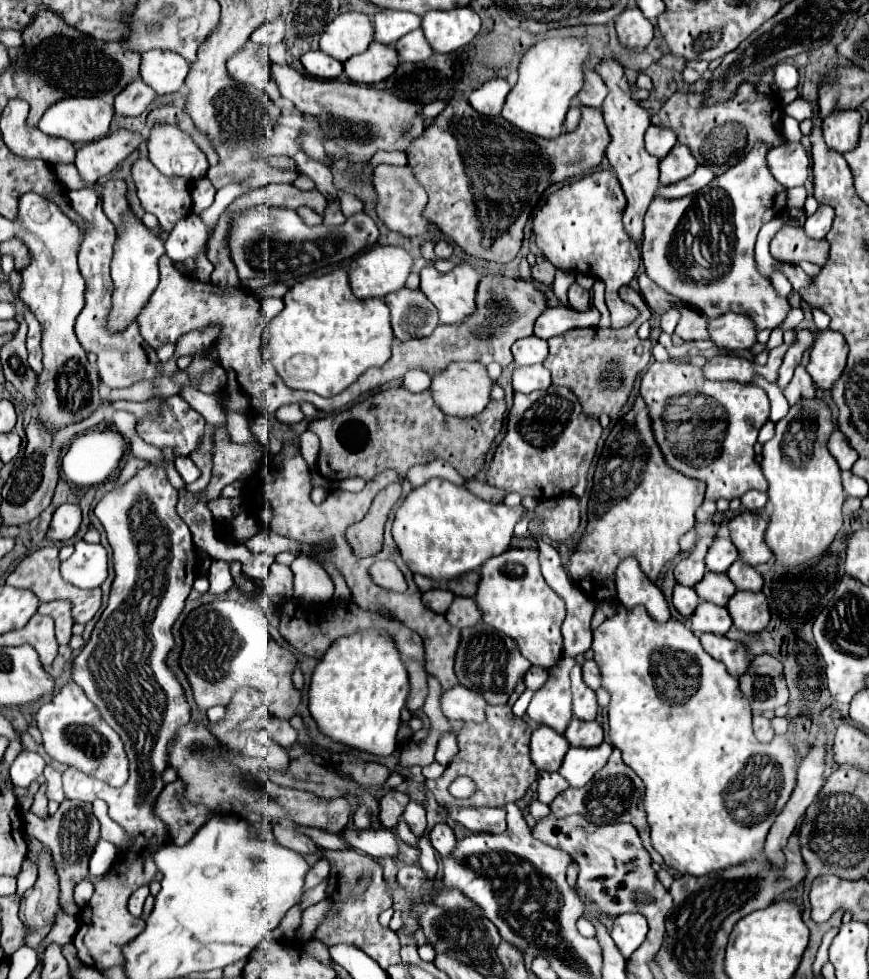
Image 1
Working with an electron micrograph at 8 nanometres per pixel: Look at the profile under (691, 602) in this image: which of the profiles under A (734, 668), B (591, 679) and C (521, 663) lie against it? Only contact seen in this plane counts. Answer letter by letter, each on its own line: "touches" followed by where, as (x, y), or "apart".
A: apart
B: apart
C: apart

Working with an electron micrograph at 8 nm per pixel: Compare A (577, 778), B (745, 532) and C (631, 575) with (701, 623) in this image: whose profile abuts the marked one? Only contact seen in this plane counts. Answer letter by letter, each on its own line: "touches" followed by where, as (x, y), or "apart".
A: apart
B: apart
C: apart

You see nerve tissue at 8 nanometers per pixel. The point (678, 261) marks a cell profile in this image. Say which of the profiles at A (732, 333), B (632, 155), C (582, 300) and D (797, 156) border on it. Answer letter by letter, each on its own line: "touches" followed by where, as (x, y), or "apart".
A: touches (738, 313)
B: touches (644, 216)
C: apart
D: touches (769, 169)

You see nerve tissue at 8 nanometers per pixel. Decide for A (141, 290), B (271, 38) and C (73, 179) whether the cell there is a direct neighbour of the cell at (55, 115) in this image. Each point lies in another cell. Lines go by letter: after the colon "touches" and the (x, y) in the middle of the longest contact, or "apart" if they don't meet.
A: apart
B: apart
C: apart

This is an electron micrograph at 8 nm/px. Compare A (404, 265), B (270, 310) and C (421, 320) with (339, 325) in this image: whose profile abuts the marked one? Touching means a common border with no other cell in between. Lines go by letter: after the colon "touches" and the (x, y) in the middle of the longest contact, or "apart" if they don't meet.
A: touches (353, 292)
B: touches (279, 311)
C: touches (389, 318)

